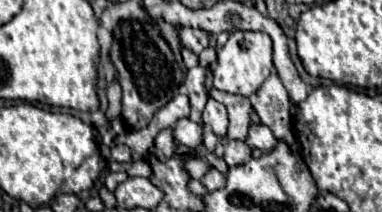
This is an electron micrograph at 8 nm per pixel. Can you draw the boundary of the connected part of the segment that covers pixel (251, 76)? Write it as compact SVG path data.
M234 30L228 42L218 50L218 68L214 70L214 86L218 90L250 98L272 72L272 40L264 32Z

